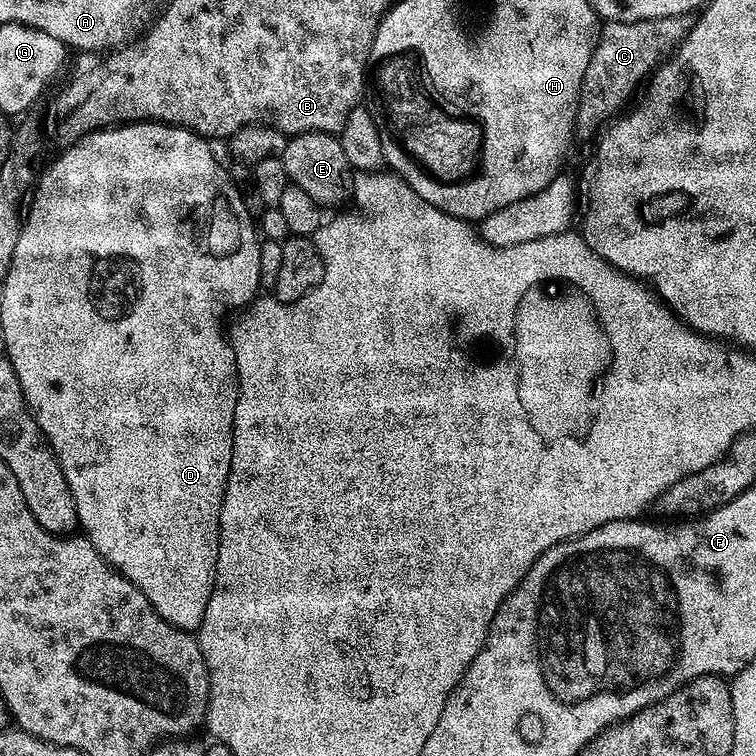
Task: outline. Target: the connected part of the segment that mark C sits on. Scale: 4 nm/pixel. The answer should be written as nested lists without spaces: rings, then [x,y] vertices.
[[[691,15],[638,22],[607,21],[599,29],[590,66],[584,71],[584,81],[580,87],[579,131],[592,132],[599,126],[600,120],[619,117],[628,99],[635,94],[636,87],[644,79],[648,80],[684,44],[693,25]]]

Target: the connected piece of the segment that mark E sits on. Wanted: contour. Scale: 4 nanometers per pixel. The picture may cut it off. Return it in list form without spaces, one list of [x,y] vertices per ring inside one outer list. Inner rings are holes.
[[[297,132],[291,137],[282,157],[286,174],[293,185],[310,194],[324,210],[336,208],[353,199],[352,178],[354,169],[342,150],[339,139],[330,132]]]

